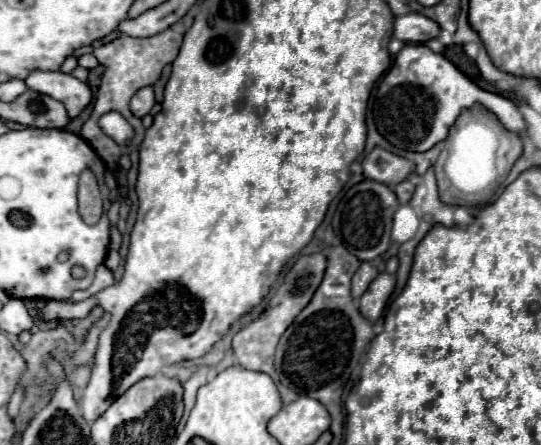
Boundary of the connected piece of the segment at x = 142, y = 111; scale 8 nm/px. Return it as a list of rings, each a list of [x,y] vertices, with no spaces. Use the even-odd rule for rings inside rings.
[[[145,86],[145,88],[141,88],[141,90],[131,98],[131,112],[133,112],[137,118],[143,118],[145,114],[151,112],[153,104],[155,104],[153,88],[151,88],[151,86]]]

